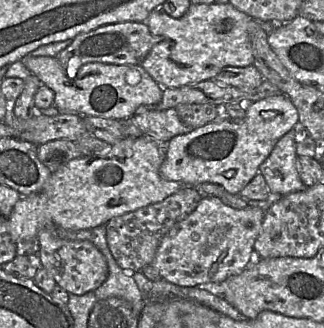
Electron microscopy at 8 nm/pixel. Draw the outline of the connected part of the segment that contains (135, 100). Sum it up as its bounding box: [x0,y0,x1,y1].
[21,55,164,120]

